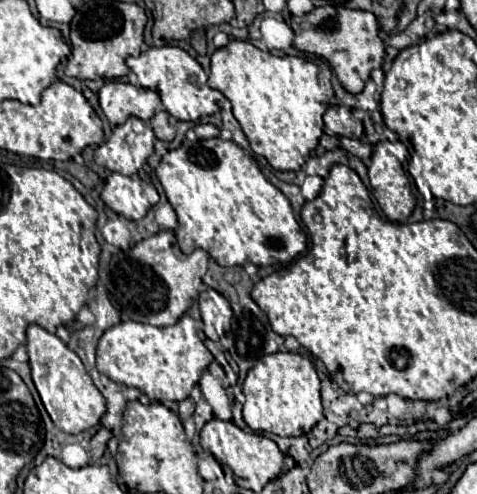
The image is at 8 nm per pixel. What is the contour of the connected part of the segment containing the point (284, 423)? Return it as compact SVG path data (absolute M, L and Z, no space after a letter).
M271 353L247 373L243 383L243 419L253 431L275 433L281 437L305 435L323 417L319 397L319 377L309 357L299 353Z

